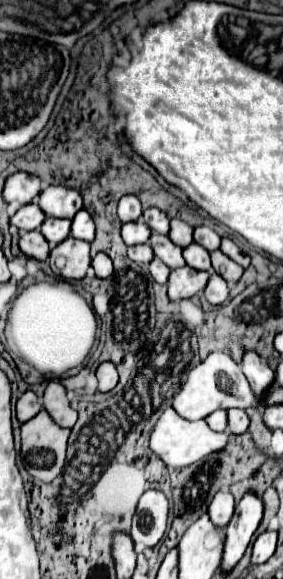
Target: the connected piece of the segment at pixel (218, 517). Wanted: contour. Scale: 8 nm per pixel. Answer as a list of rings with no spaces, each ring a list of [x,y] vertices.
[[[228,491],[216,493],[216,497],[208,505],[208,517],[210,517],[210,521],[218,529],[224,529],[228,525],[228,521],[230,521],[232,515],[234,515],[234,497]]]

